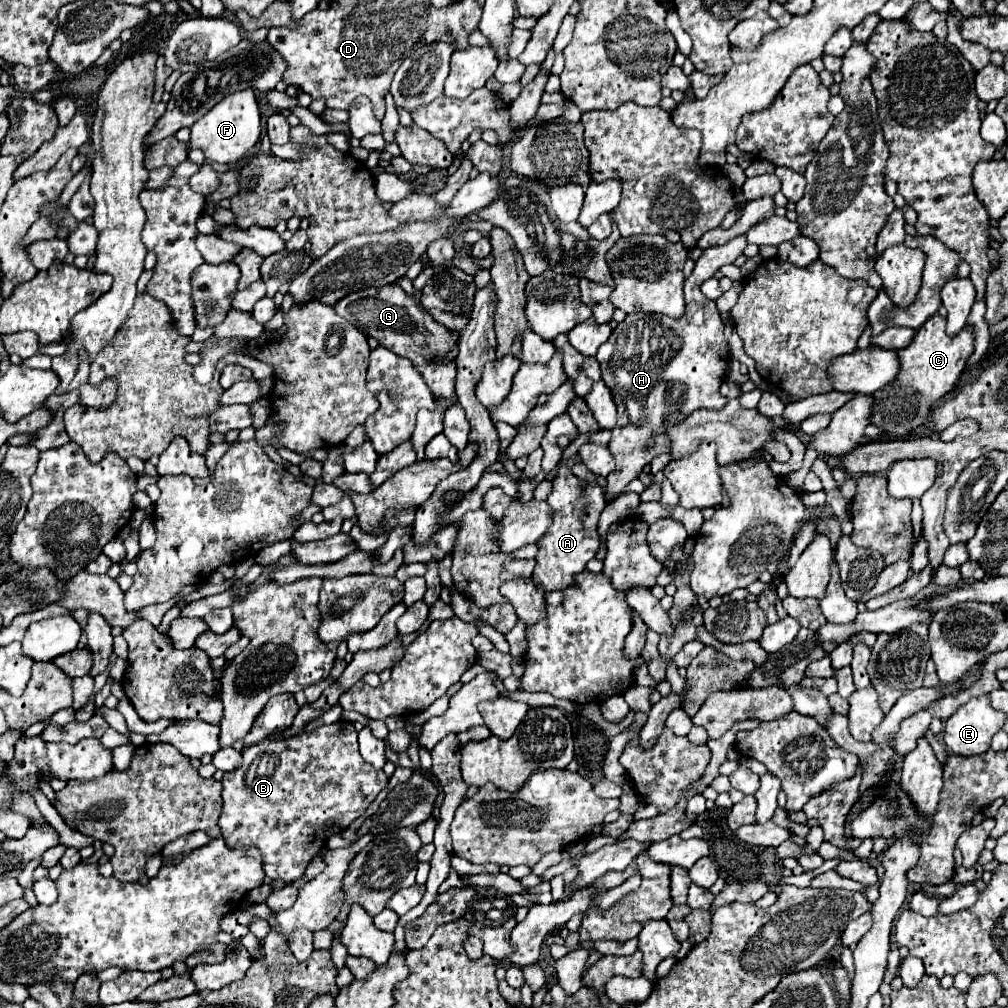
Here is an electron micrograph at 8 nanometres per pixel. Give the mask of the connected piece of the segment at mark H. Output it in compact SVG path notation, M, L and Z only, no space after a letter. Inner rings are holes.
M741 235L721 247L709 247L703 251L701 259L695 263L691 277L683 285L685 313L681 319L671 319L667 315L647 315L647 313L627 315L625 321L621 321L613 329L609 341L597 351L595 359L601 365L601 379L609 385L617 405L617 425L611 429L611 443L609 443L609 451L615 457L617 469L607 477L607 487L605 487L607 503L617 499L623 493L623 489L635 479L635 475L641 473L641 469L653 461L653 457L671 451L671 441L667 437L669 427L679 425L685 417L689 417L697 409L721 409L727 403L727 397L721 397L719 387L725 381L729 365L729 343L723 335L723 321L719 317L715 301L709 301L699 291L699 285L705 279L713 277L725 263L733 263L743 253L745 247L747 241L745 235ZM651 437L655 437L657 441L653 447L647 447L647 441Z

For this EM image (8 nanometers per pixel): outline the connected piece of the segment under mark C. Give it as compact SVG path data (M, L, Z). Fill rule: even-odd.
M933 315L925 325L917 329L911 345L897 353L901 371L897 373L895 381L873 393L869 423L877 425L883 433L893 437L903 437L909 431L921 427L927 421L933 405L937 405L947 393L951 393L957 387L971 353L973 353L971 327L965 327L957 337L949 337L945 333L945 319L941 315Z

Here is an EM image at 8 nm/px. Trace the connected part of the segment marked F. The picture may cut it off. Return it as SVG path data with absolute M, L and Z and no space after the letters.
M245 89L245 91L231 93L229 97L219 101L207 115L203 115L199 121L193 123L189 147L201 149L209 161L235 163L255 147L259 135L261 135L261 115L259 115L255 91Z

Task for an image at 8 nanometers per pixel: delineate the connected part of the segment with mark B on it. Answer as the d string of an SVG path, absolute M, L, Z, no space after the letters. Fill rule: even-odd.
M339 721L323 725L285 741L263 739L243 749L243 765L239 769L223 775L223 811L217 825L221 827L227 847L257 847L261 851L267 877L277 873L279 877L275 879L293 883L303 877L307 865L327 845L331 835L341 833L365 813L369 803L387 787L387 781L389 779L381 769L373 769L373 765L363 761L357 745L357 731L349 723Z

